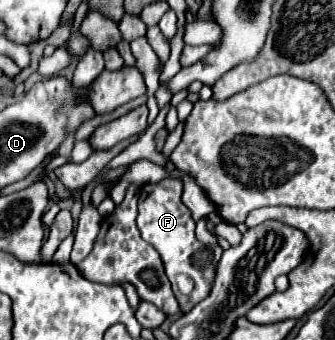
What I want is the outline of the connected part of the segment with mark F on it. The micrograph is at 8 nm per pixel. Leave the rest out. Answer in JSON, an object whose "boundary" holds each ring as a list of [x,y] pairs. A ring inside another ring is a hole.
{"boundary":[[[166,178],[156,184],[144,184],[140,188],[136,222],[138,222],[142,238],[146,242],[150,242],[162,256],[164,270],[172,282],[180,310],[190,312],[194,308],[194,304],[202,302],[210,294],[214,278],[216,278],[216,264],[220,262],[224,250],[218,244],[202,244],[196,238],[196,232],[194,232],[196,222],[194,222],[190,210],[182,204],[182,182],[174,180],[174,178]],[[178,274],[186,274],[194,280],[194,290],[190,294],[182,294],[178,290],[178,284],[176,284]]]}

